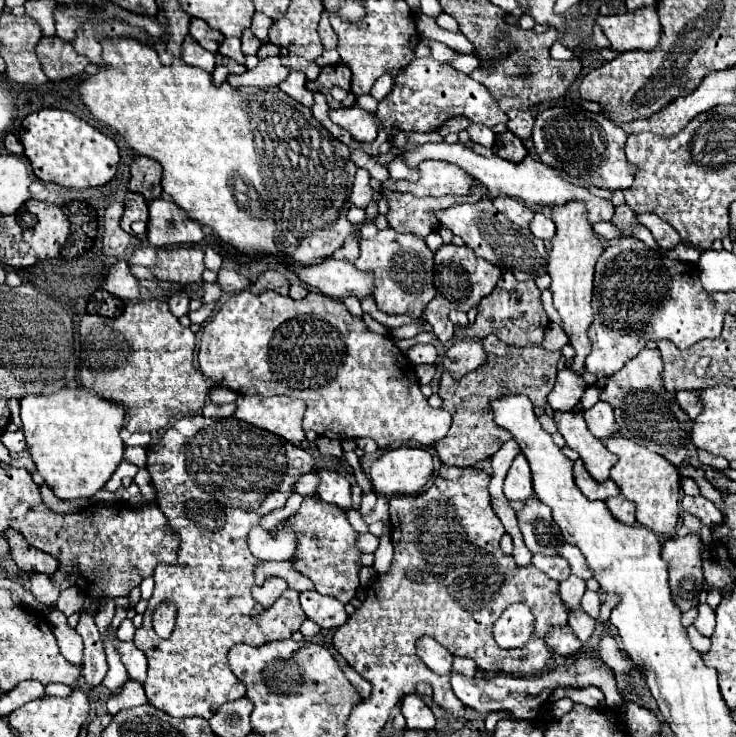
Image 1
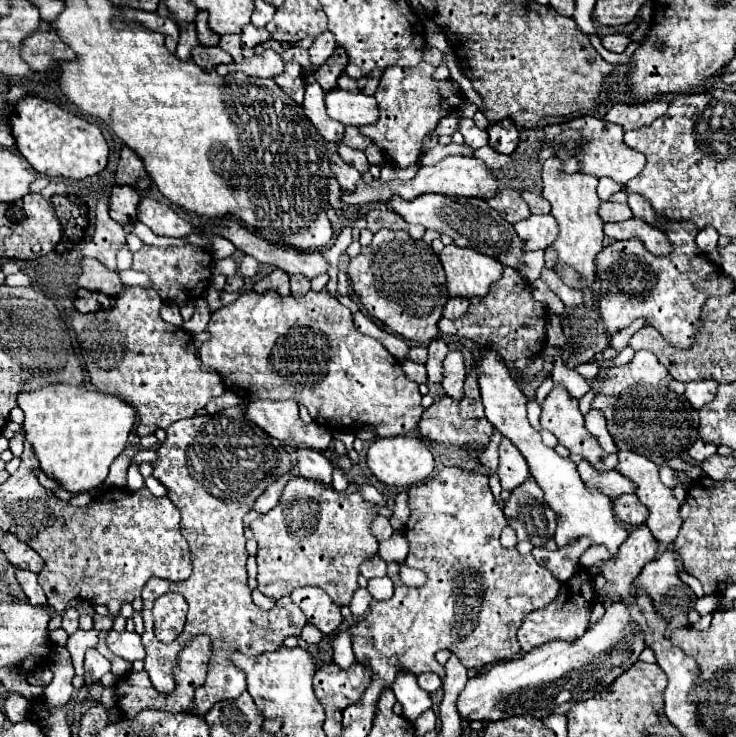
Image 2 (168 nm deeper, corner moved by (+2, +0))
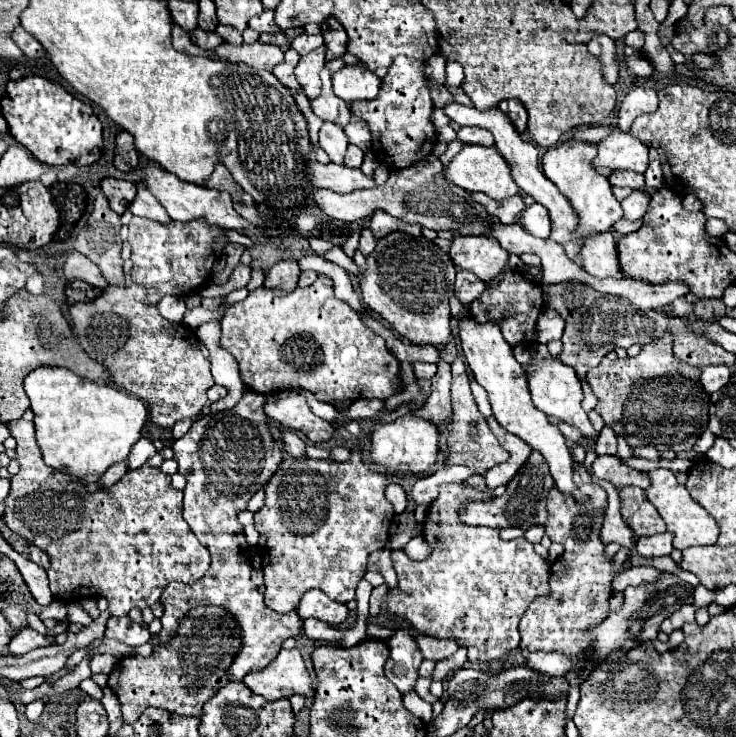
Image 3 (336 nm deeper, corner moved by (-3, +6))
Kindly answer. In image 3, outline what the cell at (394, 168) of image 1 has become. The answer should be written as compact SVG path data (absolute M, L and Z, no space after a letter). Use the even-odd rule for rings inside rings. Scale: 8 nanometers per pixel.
M398 56L388 68L388 74L382 78L380 96L370 102L354 102L350 108L352 114L356 112L356 116L368 124L376 160L390 170L398 170L424 160L434 150L436 128L430 118L434 110L432 104L428 80L424 76L424 62Z

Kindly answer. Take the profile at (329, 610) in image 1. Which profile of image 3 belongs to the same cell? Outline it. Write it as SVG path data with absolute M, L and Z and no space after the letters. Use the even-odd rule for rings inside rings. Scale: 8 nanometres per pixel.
M308 590L298 604L298 614L302 618L318 618L330 626L338 626L346 620L348 608L346 604L338 604L330 600L322 590Z

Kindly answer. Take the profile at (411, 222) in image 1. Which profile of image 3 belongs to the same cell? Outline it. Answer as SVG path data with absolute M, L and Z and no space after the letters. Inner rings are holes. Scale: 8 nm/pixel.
M376 210L374 212L374 216L370 220L370 228L372 228L372 232L374 232L376 238L382 238L384 234L388 234L392 230L402 230L402 232L408 232L408 234L418 236L420 230L422 230L418 224L406 224L406 222L394 218L390 214L386 214L384 210Z

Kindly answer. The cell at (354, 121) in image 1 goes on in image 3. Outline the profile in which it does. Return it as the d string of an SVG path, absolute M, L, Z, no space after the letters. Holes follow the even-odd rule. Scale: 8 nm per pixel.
M346 66L340 72L332 74L334 94L346 104L358 100L374 100L380 92L380 80L374 72L362 66Z

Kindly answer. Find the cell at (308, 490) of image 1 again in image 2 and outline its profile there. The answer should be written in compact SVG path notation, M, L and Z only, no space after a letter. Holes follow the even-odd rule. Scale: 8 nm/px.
M287 472L287 474L283 474L283 476L279 476L271 486L267 486L267 490L257 498L257 502L253 504L253 510L255 512L269 512L277 502L279 502L279 494L281 494L281 490L283 490L283 484L285 482L289 482L293 478L293 474L291 472Z

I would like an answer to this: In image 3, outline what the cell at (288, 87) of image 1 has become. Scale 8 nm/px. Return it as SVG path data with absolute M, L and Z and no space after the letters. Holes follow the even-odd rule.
M290 48L290 50L286 52L284 62L278 64L272 72L274 72L274 76L276 76L286 88L296 90L296 92L302 92L302 86L298 84L298 80L296 80L296 76L294 76L294 68L296 68L298 62L300 62L300 56Z

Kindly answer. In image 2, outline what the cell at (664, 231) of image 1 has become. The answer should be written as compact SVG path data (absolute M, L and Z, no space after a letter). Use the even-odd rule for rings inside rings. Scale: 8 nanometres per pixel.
M625 186L621 188L625 194L627 194L627 204L629 208L633 210L633 216L635 218L643 218L645 222L649 222L651 226L657 226L657 216L653 212L653 206L643 198L643 196L637 196L633 192L629 192Z

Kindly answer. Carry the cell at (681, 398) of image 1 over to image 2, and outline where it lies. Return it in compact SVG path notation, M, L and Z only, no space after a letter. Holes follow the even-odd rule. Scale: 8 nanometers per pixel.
M701 380L701 382L689 382L687 384L687 390L685 390L685 396L687 400L693 404L693 408L701 408L705 406L707 402L711 402L717 394L717 382L715 380Z

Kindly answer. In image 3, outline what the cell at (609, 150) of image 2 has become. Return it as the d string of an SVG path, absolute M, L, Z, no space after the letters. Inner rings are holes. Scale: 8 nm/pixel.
M616 126L606 138L596 142L596 148L598 156L592 160L596 168L606 166L610 170L632 170L642 174L648 166L648 146Z

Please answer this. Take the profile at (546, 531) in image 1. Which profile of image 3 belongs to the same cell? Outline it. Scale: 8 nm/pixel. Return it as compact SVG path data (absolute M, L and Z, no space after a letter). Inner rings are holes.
M532 452L526 464L518 470L518 474L506 484L506 492L500 498L494 498L490 502L478 502L478 504L470 502L470 506L466 506L460 518L462 522L472 526L498 526L498 528L518 526L522 530L528 530L530 526L544 526L548 522L546 504L548 504L548 492L552 490L552 486L554 486L554 480L550 478L550 470L544 458Z

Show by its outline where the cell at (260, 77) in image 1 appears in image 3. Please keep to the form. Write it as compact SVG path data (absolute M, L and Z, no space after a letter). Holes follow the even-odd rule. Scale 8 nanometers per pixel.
M222 44L216 50L216 56L226 62L244 62L256 70L272 70L276 64L284 62L284 52L278 46L272 44L242 44L242 46L232 46L232 44Z

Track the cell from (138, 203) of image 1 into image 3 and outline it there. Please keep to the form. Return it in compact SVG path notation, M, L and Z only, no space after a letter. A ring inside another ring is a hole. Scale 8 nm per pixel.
M104 178L102 190L110 202L110 208L116 214L122 214L124 210L128 210L130 202L136 196L136 184L128 182L128 180L118 180L118 178Z

